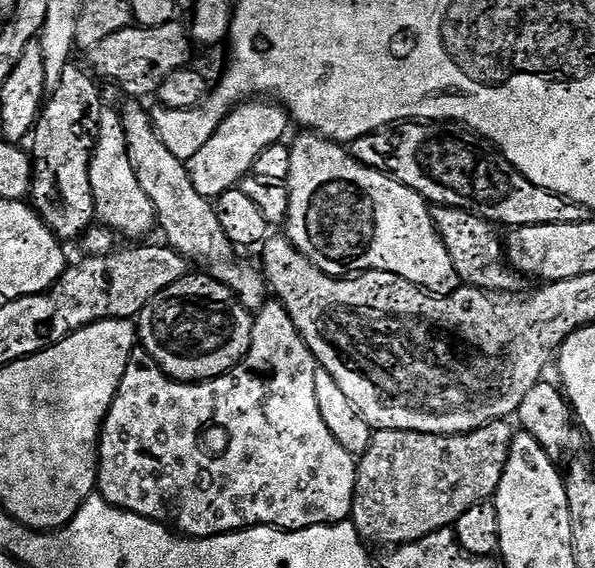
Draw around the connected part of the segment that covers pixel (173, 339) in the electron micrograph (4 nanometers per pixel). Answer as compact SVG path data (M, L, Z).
M188 272L176 280L176 284L164 288L164 292L157 294L136 319L136 338L141 349L148 351L159 368L179 382L207 382L210 378L228 373L249 352L254 331L251 311L240 304L238 297L209 274L197 273Z

